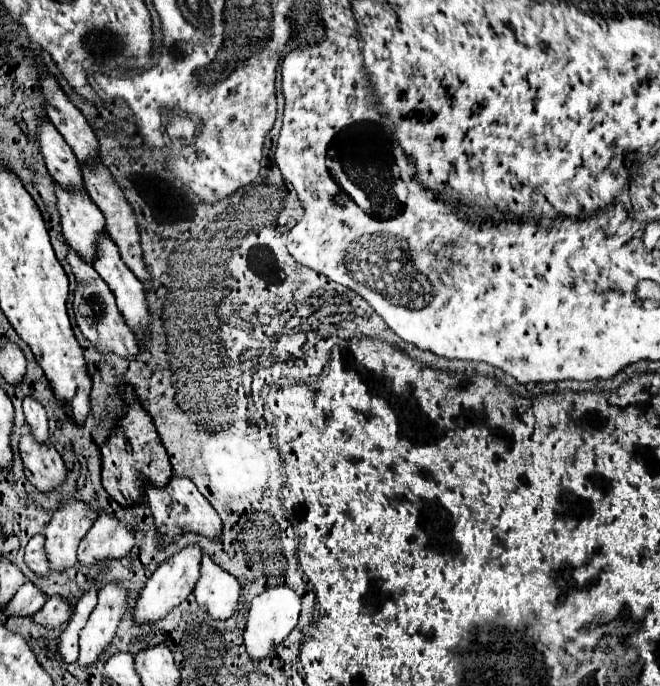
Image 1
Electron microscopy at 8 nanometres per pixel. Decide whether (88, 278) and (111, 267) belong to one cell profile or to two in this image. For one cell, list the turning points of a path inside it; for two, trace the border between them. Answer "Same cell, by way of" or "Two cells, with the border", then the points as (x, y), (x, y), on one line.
Two cells, with the border (91, 263), (94, 270), (98, 272), (99, 277), (102, 278), (114, 293), (116, 304), (126, 321)

